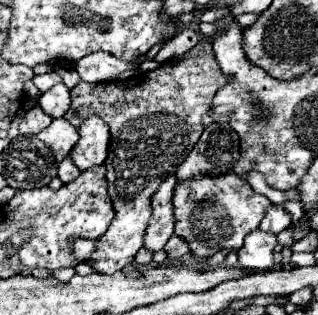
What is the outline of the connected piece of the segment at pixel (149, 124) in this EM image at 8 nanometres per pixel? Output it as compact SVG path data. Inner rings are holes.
M200 41L184 55L162 63L156 71L138 73L122 83L82 81L72 89L72 107L64 119L74 127L80 127L88 115L96 113L108 123L112 133L106 159L106 179L108 193L116 207L116 217L100 237L100 251L88 259L96 273L112 275L134 261L152 215L150 197L156 193L158 185L184 163L204 131L202 115L208 113L216 91L226 83L228 79L222 75L220 65L212 55L212 45Z

